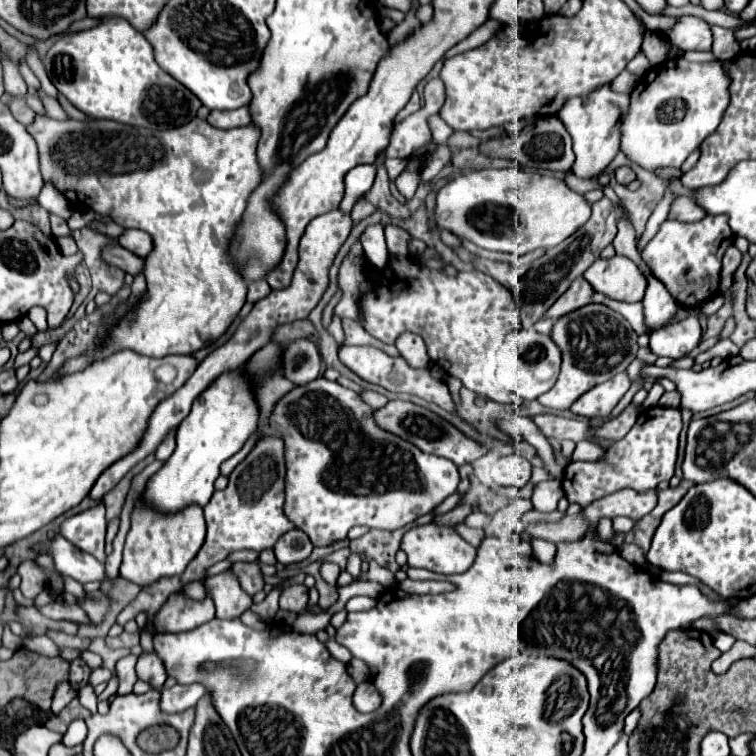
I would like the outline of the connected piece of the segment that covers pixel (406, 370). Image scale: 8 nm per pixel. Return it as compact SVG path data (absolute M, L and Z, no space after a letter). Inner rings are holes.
M343 346L339 350L339 358L351 372L355 372L359 378L363 378L363 380L367 380L371 384L383 386L389 392L415 394L415 396L419 396L419 398L423 398L427 402L433 402L433 404L441 406L447 412L457 414L457 408L455 408L453 400L451 400L451 392L447 388L447 382L441 382L441 380L433 378L429 368L411 368L401 356L389 356L383 350L373 348L373 346Z

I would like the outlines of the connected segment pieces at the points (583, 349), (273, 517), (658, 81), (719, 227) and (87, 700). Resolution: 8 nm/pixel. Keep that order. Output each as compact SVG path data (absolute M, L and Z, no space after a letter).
M589 304L581 310L575 310L573 314L567 314L565 318L559 318L555 322L555 328L551 332L553 340L561 346L563 364L561 374L555 386L541 394L537 400L553 410L567 410L571 404L591 390L593 386L611 380L615 374L625 372L625 368L635 360L639 344L637 344L637 332L631 328L631 324L617 312L609 310L603 304Z
M263 438L255 444L255 448L247 454L243 462L235 466L235 470L229 474L229 484L225 490L215 492L209 504L203 508L207 518L207 538L193 562L185 568L185 574L171 576L171 578L159 578L157 582L143 586L141 592L131 600L117 616L117 624L125 624L135 619L137 612L145 610L149 612L149 620L153 614L163 606L169 594L181 592L183 584L191 580L203 580L205 570L213 566L219 560L225 560L235 550L267 550L273 548L275 542L295 526L285 518L283 514L283 502L285 502L285 460L283 460L283 442L279 438Z
M679 58L659 64L647 72L631 92L629 110L621 120L621 152L645 170L659 166L679 168L719 126L729 102L727 86L729 78L725 78L719 60L687 62Z
M705 216L693 224L667 220L645 246L641 258L677 302L693 298L693 306L701 306L721 290L721 258L733 244L733 238L735 234L721 216Z
M87 684L78 690L80 703L87 708L92 714L97 713L98 699L94 688Z

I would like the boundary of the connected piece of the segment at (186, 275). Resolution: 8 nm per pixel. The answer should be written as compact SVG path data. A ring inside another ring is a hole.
M37 114L27 126L27 132L37 142L39 168L45 184L53 184L77 208L81 204L83 208L121 222L123 228L145 230L153 238L153 250L145 258L143 268L149 298L139 306L135 318L123 320L105 336L99 348L69 360L55 376L79 372L91 362L107 358L109 354L123 348L131 348L151 358L163 358L169 354L195 354L225 334L247 300L247 284L237 276L233 262L227 256L227 242L231 242L235 226L245 212L249 194L261 180L261 170L255 158L259 130L255 126L219 130L197 116L185 126L157 132L149 128L127 126L115 120L55 120L47 114Z

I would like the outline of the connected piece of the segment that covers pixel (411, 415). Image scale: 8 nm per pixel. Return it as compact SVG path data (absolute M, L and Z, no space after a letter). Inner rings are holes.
M391 400L383 408L373 410L373 418L375 418L379 428L383 428L383 430L387 430L387 432L391 432L391 434L415 444L419 450L423 450L427 454L443 456L443 458L455 462L457 466L473 462L479 456L483 456L483 446L479 446L477 442L473 442L467 436L463 436L455 426L451 426L449 422L439 418L437 414L433 414L427 408L421 408L421 406L413 404L413 402Z

